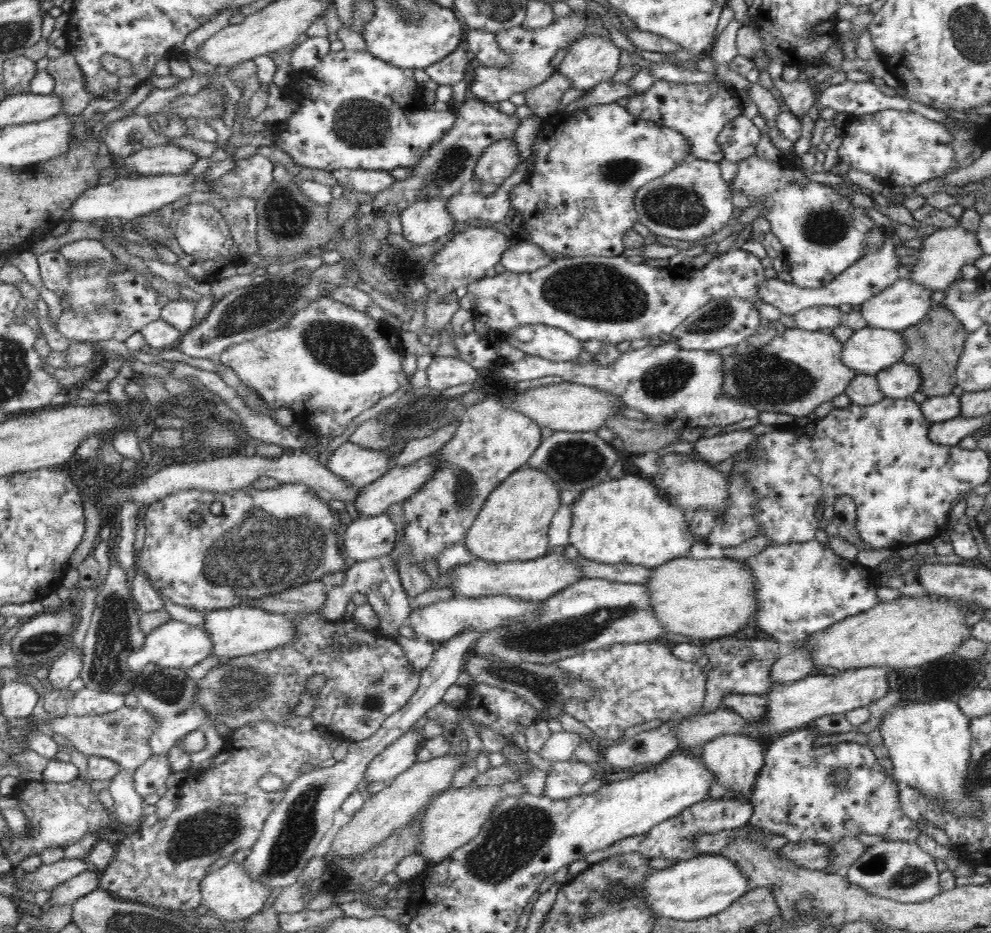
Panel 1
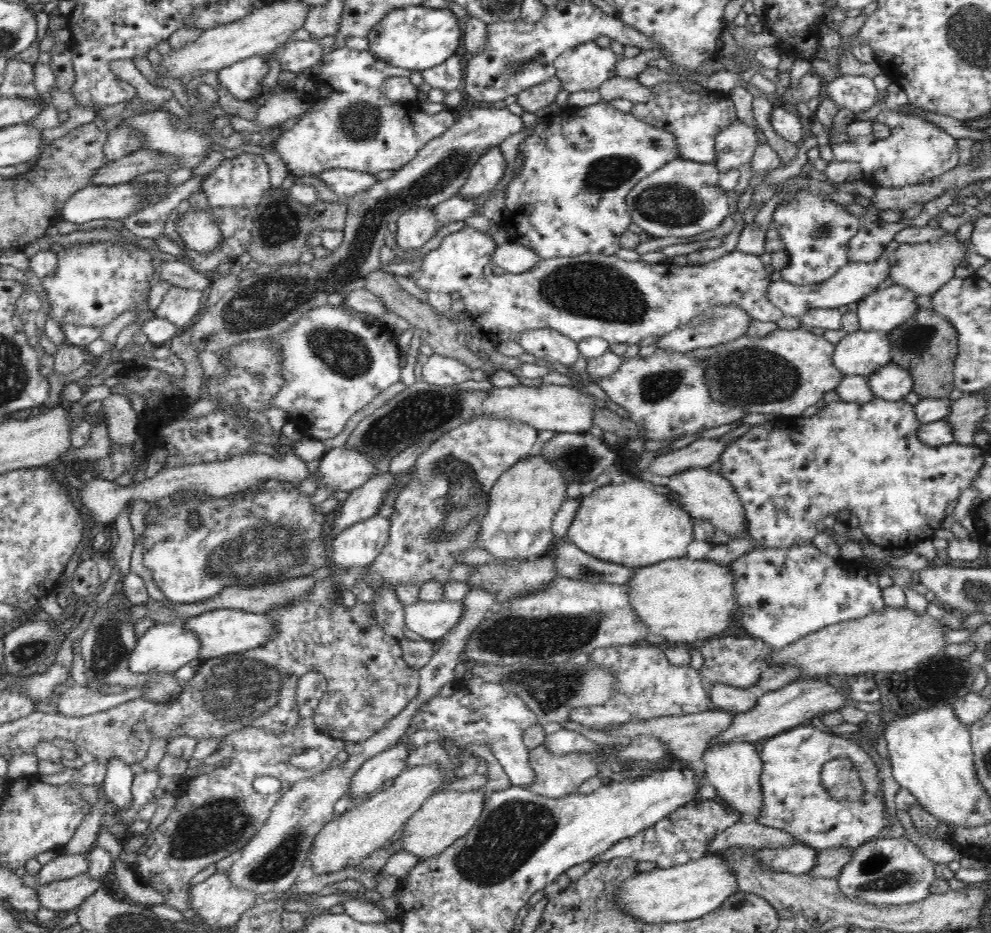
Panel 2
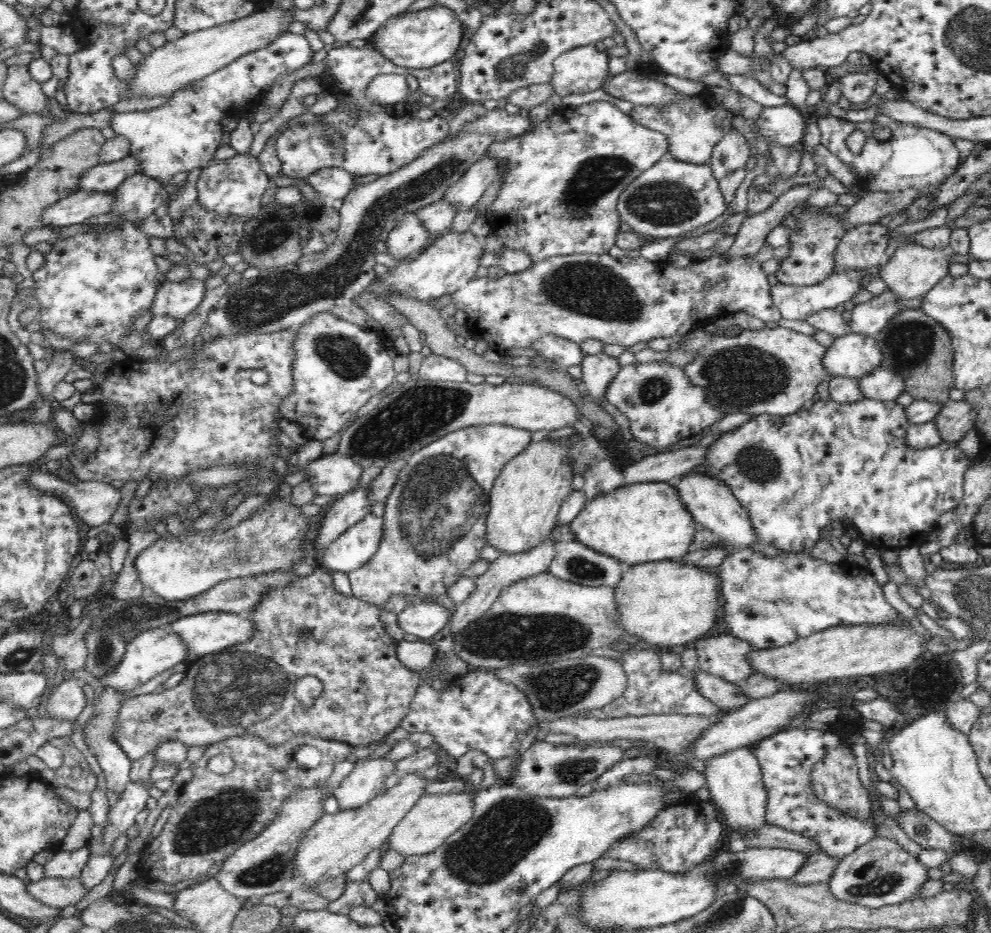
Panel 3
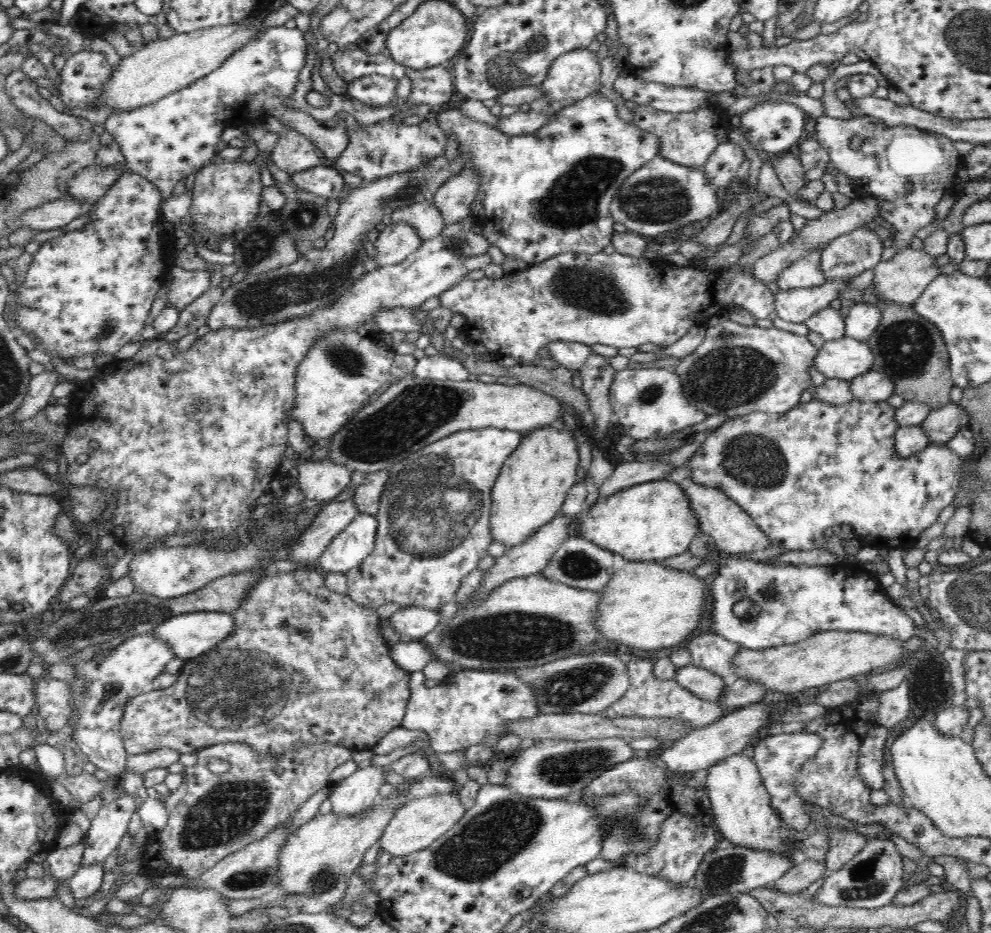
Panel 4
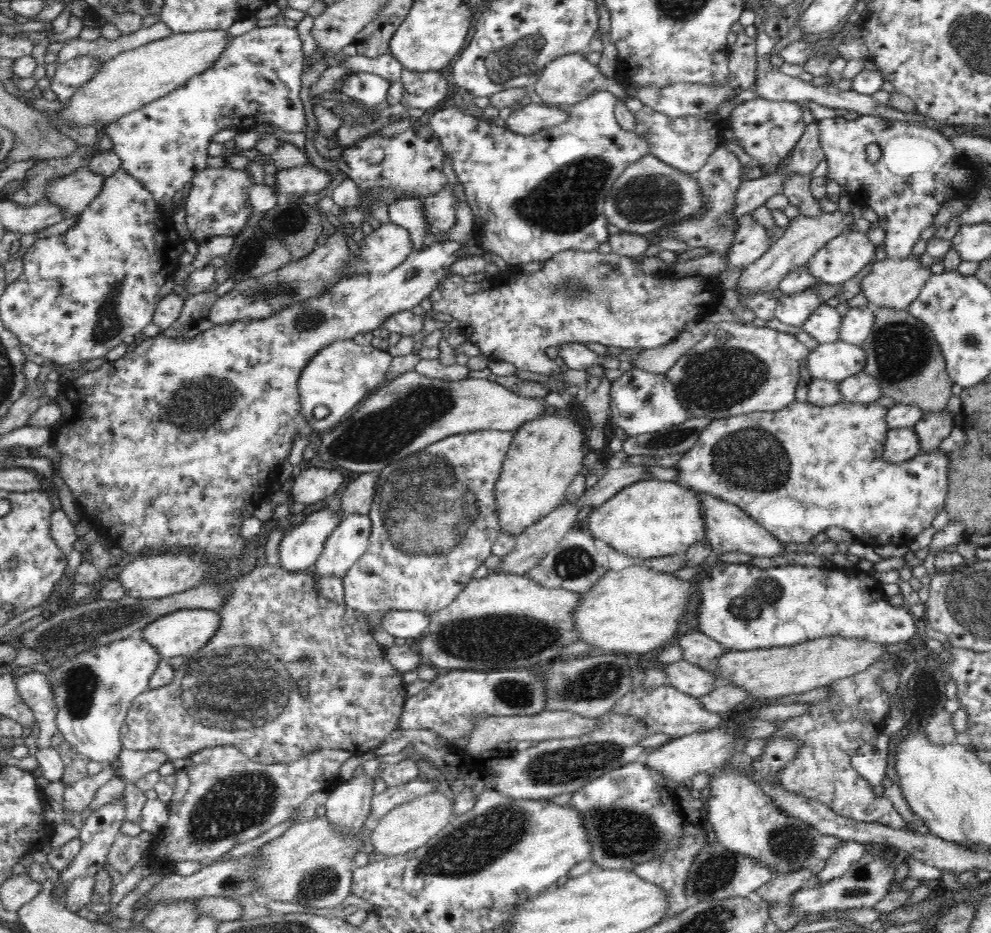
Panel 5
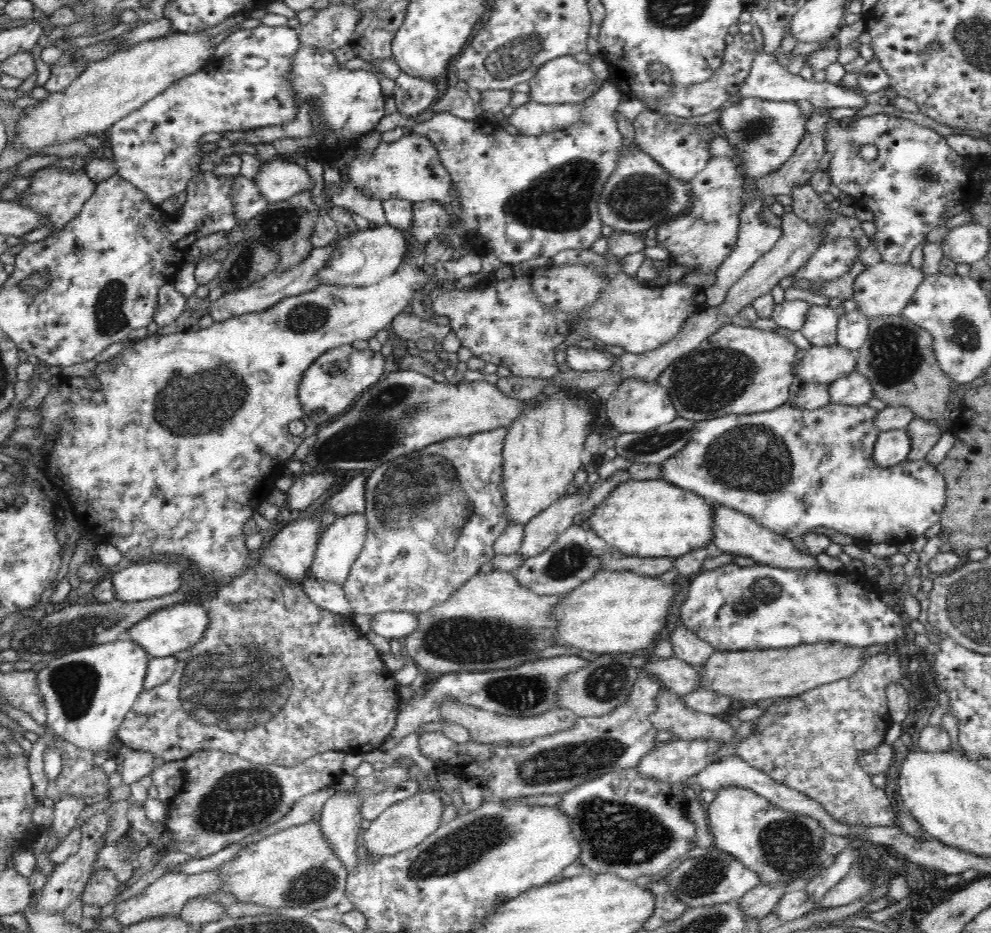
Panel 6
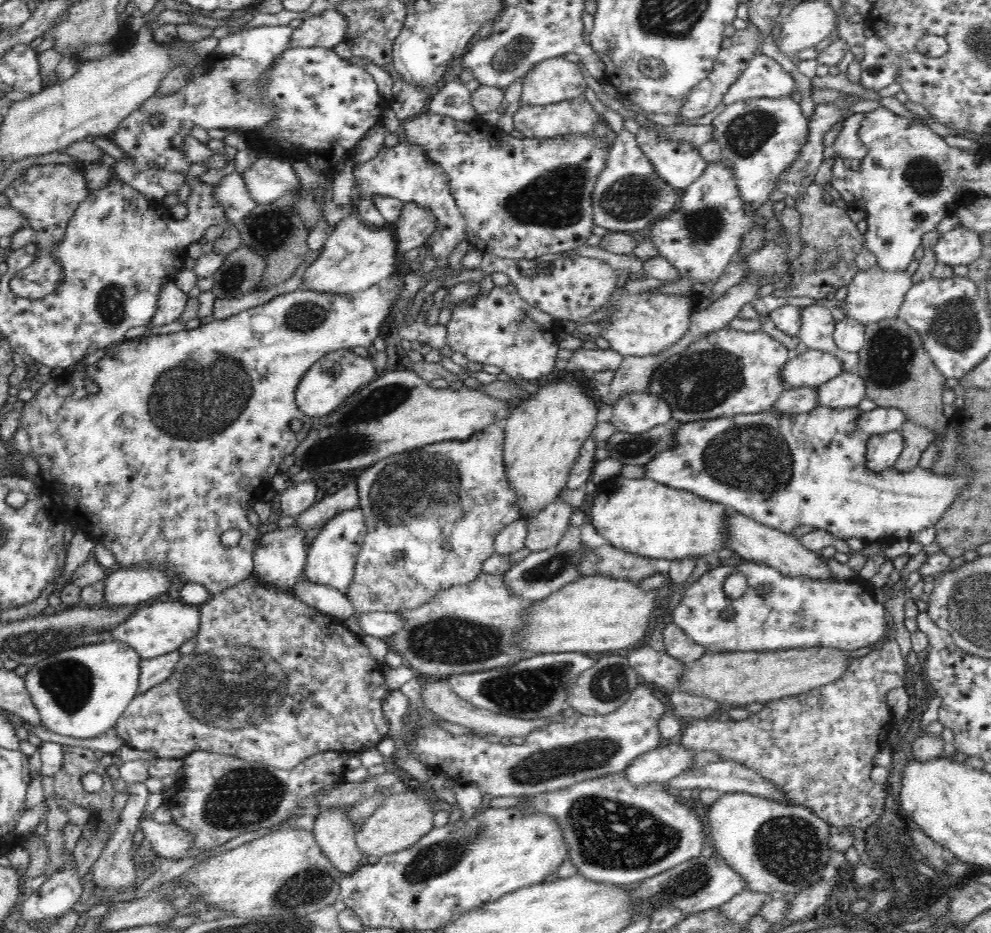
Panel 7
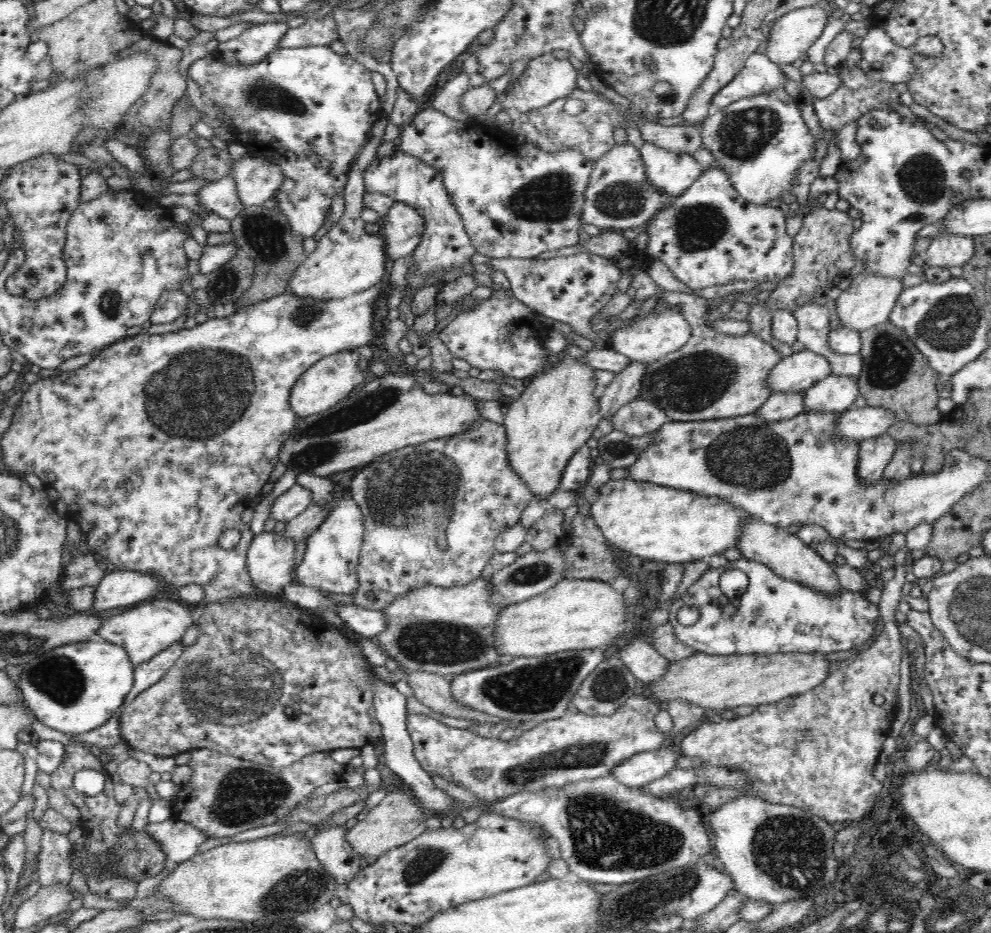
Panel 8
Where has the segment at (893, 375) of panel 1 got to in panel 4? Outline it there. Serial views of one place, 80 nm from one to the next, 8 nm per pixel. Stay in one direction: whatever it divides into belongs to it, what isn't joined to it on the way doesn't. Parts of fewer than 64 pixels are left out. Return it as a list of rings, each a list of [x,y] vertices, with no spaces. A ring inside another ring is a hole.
[[[868,372],[859,374],[849,381],[852,396],[862,401],[886,401],[895,393],[895,383],[882,372]]]

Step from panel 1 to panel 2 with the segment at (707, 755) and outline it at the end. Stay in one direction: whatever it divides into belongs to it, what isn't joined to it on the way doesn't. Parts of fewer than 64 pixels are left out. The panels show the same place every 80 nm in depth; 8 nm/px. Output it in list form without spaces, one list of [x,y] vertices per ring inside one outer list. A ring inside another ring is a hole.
[[[753,742],[714,744],[712,748],[707,748],[704,752],[703,762],[708,784],[712,784],[716,789],[716,799],[722,804],[731,806],[738,814],[744,816],[742,820],[755,820],[762,808],[760,780],[763,762]]]

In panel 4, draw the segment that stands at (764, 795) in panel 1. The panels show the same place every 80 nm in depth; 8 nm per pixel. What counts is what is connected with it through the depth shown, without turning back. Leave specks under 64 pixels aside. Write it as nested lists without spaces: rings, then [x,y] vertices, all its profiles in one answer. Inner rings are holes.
[[[810,732],[782,733],[767,735],[754,745],[753,760],[757,764],[759,773],[762,775],[764,786],[770,795],[770,804],[780,819],[796,829],[804,832],[808,826],[813,826],[805,811],[807,802],[795,791],[795,774],[799,768],[816,756],[816,751],[822,746],[824,739]],[[830,828],[826,834],[830,840],[830,848],[824,860],[828,875],[842,870],[850,859],[862,852],[868,842],[862,833],[842,832],[837,828]]]

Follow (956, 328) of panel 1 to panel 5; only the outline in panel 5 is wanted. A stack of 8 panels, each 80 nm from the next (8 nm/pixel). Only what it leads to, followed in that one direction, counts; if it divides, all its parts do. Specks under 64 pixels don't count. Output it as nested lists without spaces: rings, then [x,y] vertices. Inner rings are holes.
[[[876,308],[874,324],[869,337],[861,344],[866,353],[866,364],[863,371],[879,382],[884,396],[893,398],[897,404],[916,405],[924,413],[938,414],[946,410],[946,404],[952,396],[953,381],[948,374],[946,360],[936,342],[934,333],[921,320],[914,318],[908,310]]]

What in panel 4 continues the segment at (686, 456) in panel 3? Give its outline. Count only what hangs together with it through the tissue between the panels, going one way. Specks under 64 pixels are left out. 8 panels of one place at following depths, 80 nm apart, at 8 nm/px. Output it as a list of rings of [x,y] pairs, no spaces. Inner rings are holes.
[[[630,461],[614,466],[611,478],[604,480],[598,489],[599,500],[606,499],[618,490],[633,484],[666,479],[667,474],[676,468],[661,461]]]

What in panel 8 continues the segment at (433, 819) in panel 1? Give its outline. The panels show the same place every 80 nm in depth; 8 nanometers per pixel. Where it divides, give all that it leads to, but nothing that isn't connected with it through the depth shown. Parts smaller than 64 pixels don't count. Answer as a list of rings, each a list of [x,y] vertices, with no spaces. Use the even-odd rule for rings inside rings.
[[[390,790],[387,795],[373,809],[369,809],[366,817],[358,821],[356,825],[346,832],[346,841],[352,846],[353,851],[363,858],[379,857],[390,850],[408,842],[415,840],[420,834],[426,832],[424,821],[428,818],[428,813],[419,805],[415,796],[409,796],[398,790]]]

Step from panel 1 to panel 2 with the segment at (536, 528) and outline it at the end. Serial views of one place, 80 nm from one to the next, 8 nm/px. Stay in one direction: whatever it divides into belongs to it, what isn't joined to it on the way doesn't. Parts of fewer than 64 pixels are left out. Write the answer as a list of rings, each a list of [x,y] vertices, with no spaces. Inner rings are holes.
[[[528,455],[518,460],[513,467],[504,471],[494,483],[489,492],[489,502],[484,518],[480,520],[480,532],[478,532],[478,547],[490,552],[498,562],[527,561],[534,557],[544,557],[548,548],[554,543],[552,532],[552,518],[556,516],[562,503],[567,499],[566,479],[562,478],[560,469],[556,463],[550,463],[544,459],[544,455]]]

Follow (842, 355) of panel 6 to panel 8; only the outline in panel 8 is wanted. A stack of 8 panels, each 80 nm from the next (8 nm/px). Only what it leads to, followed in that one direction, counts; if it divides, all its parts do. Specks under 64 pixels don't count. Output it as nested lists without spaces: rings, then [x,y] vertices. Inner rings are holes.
[[[804,349],[803,352],[796,352],[782,358],[782,362],[776,365],[767,378],[767,387],[771,392],[800,392],[806,390],[815,382],[832,375],[830,363],[821,355]]]

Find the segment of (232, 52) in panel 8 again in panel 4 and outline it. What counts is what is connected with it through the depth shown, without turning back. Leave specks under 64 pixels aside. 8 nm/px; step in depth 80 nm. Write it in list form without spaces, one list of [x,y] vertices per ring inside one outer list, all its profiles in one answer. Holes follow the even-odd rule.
[[[284,25],[268,27],[259,34],[257,39],[248,41],[242,48],[236,49],[229,59],[222,63],[214,72],[192,82],[186,88],[178,90],[153,104],[132,110],[112,114],[105,123],[105,131],[110,132],[114,141],[120,145],[124,155],[125,166],[133,173],[143,176],[151,182],[163,196],[163,200],[172,197],[174,186],[187,178],[188,174],[196,174],[201,168],[208,165],[218,153],[215,151],[221,141],[222,131],[227,127],[244,128],[254,123],[253,117],[272,116],[277,118],[284,130],[296,131],[312,141],[328,160],[336,161],[346,150],[349,144],[346,121],[340,120],[337,127],[330,129],[317,122],[306,112],[288,108],[288,98],[294,94],[298,84],[298,76],[305,64],[306,42],[303,33],[297,29],[288,29]]]

